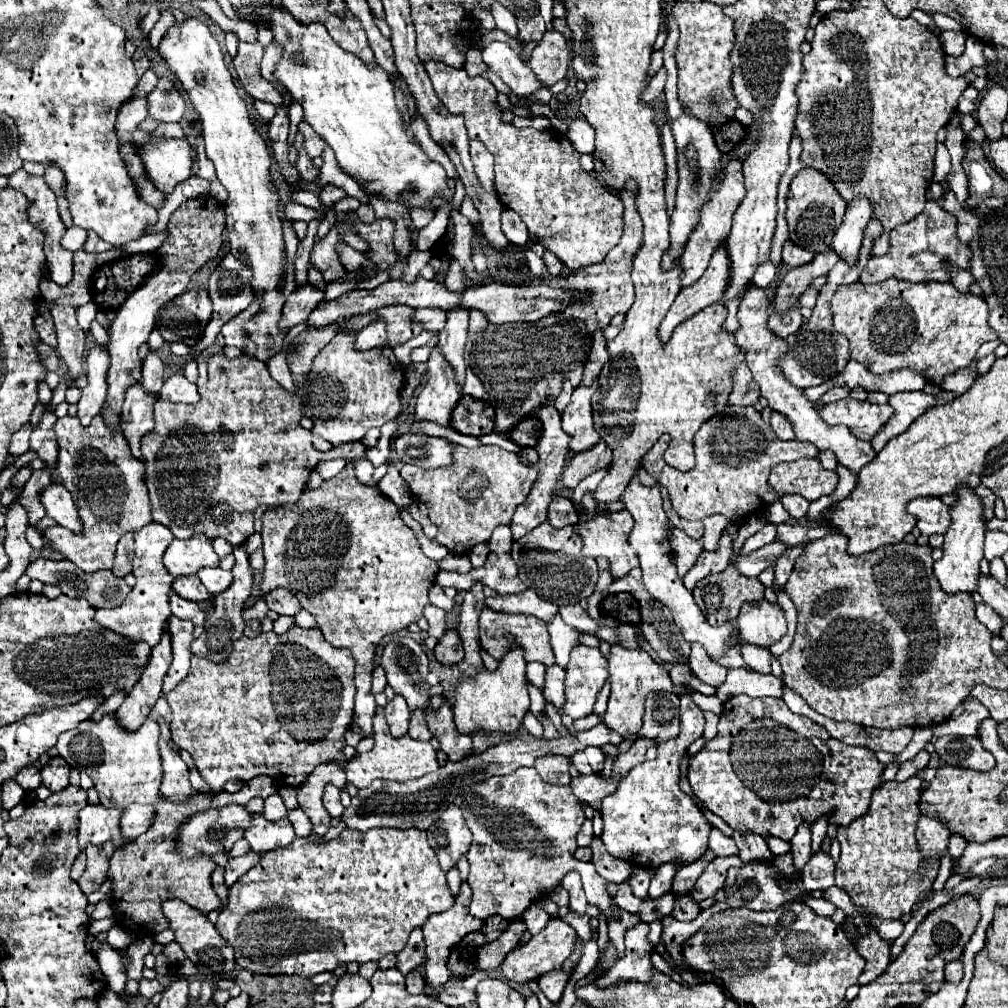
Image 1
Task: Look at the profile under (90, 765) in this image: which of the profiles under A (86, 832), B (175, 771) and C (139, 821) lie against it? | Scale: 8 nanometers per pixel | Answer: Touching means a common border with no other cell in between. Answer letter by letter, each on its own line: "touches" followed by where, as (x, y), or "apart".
A: touches (110, 806)
B: touches (160, 756)
C: touches (139, 803)

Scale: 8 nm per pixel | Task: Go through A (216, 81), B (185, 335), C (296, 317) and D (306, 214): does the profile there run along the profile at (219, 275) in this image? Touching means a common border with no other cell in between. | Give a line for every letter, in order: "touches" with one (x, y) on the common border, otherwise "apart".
A: touches (248, 266)
B: touches (209, 318)
C: apart
D: apart

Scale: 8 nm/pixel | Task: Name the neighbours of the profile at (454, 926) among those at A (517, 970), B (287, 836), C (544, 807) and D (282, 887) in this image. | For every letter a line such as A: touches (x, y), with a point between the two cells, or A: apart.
A: apart
B: apart
C: touches (470, 901)
D: touches (439, 911)

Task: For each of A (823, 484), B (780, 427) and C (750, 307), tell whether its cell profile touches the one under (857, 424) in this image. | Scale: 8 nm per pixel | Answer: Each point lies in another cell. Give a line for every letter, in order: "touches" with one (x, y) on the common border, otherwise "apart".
A: apart
B: apart
C: touches (840, 424)

